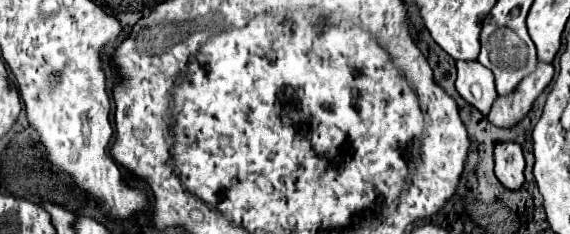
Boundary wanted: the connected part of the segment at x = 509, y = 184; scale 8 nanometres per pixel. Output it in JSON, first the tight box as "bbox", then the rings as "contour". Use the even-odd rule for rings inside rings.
{"bbox":[494,142,524,190],"contour":[[[516,142],[496,146],[496,168],[494,174],[506,190],[520,190],[524,184],[524,156]]]}

